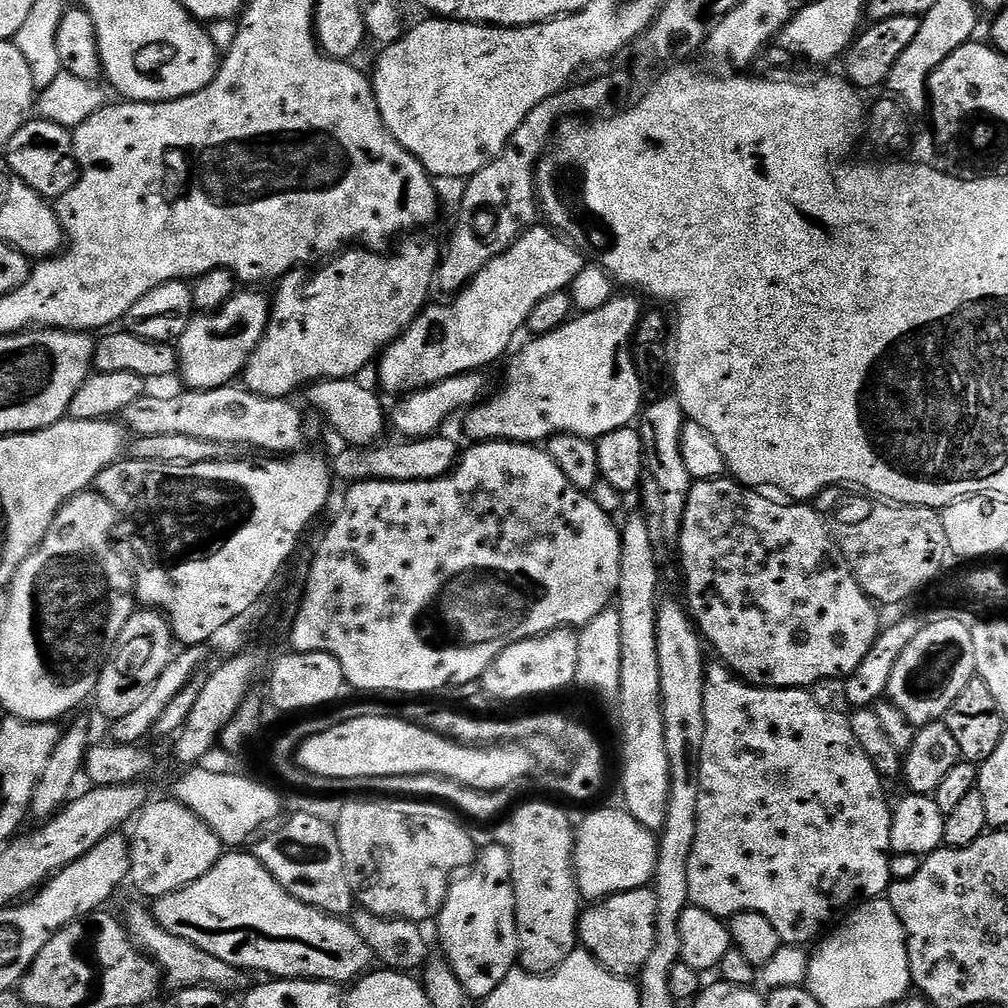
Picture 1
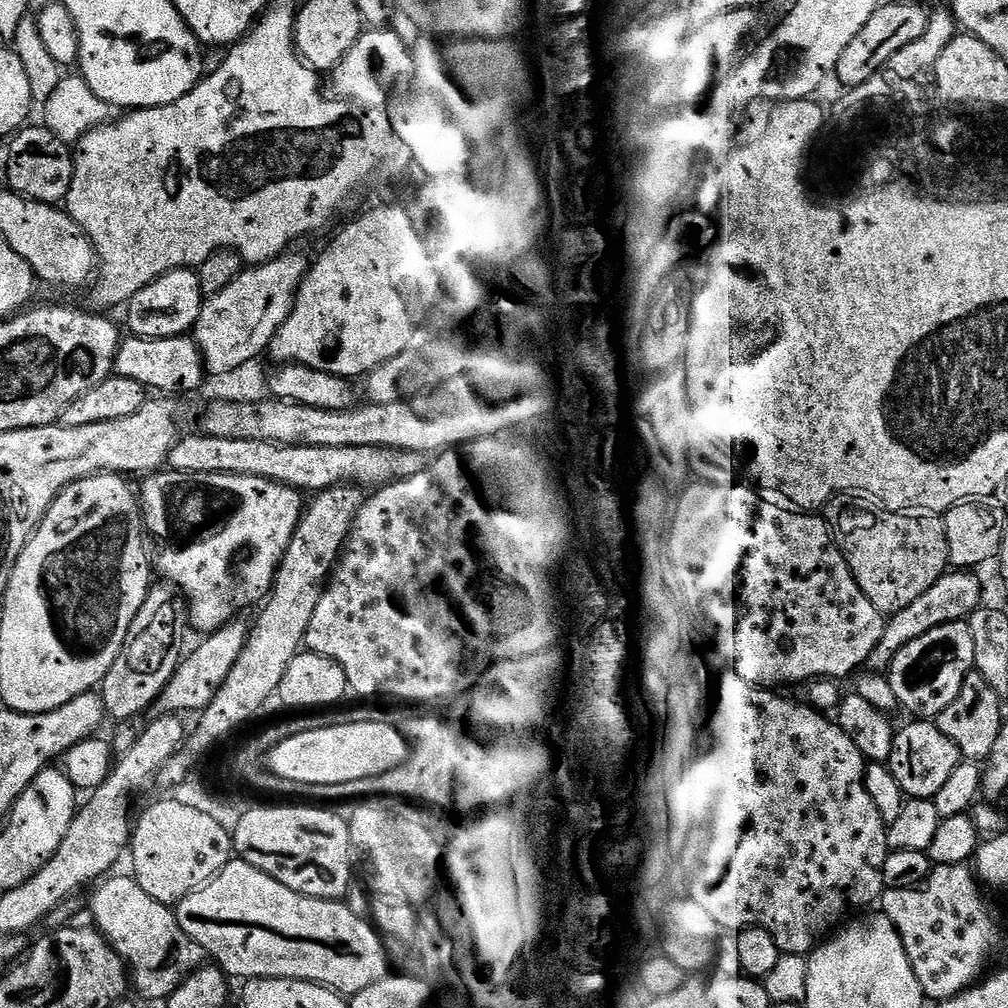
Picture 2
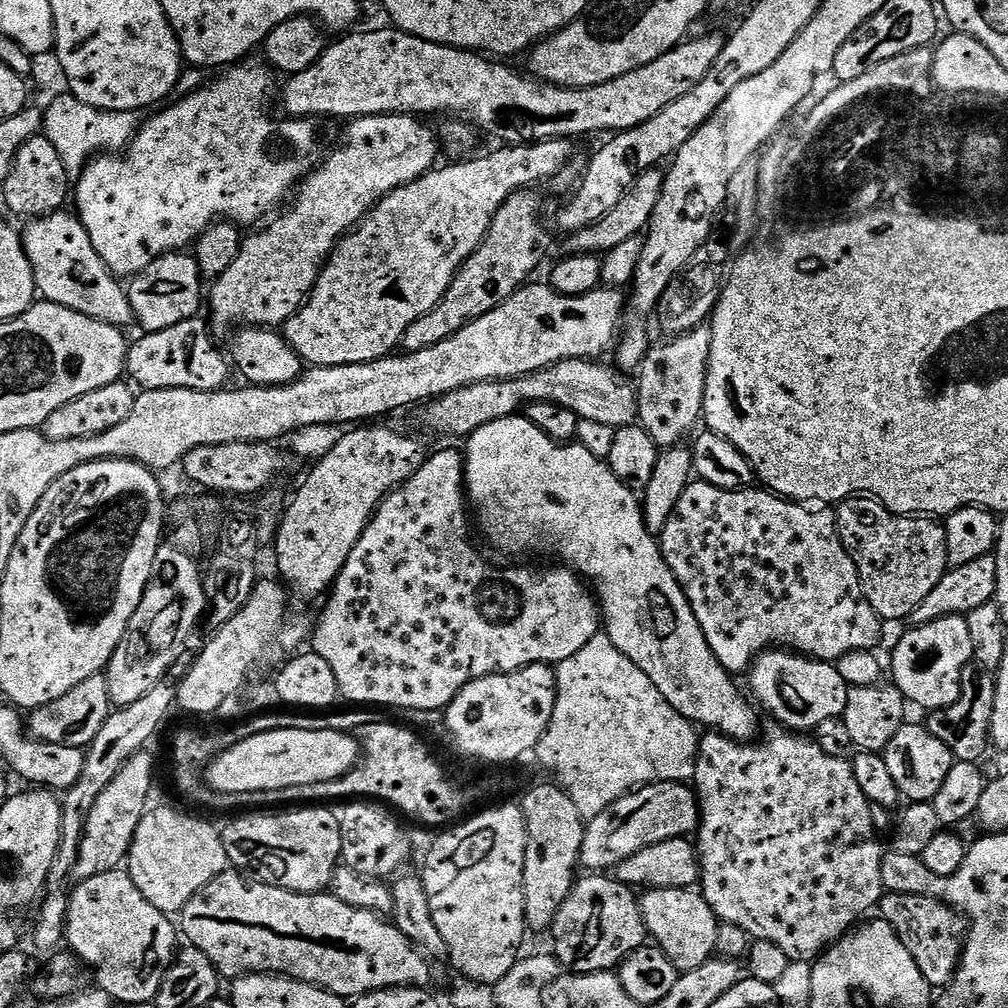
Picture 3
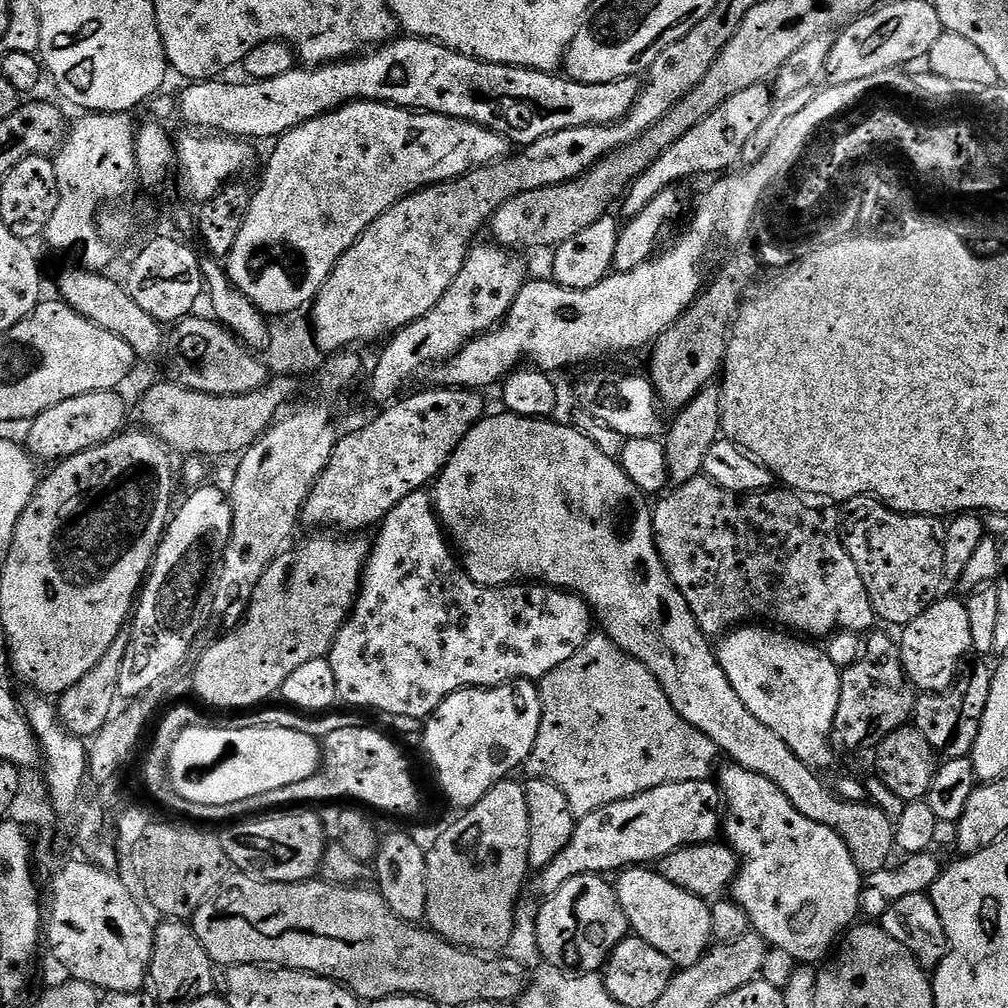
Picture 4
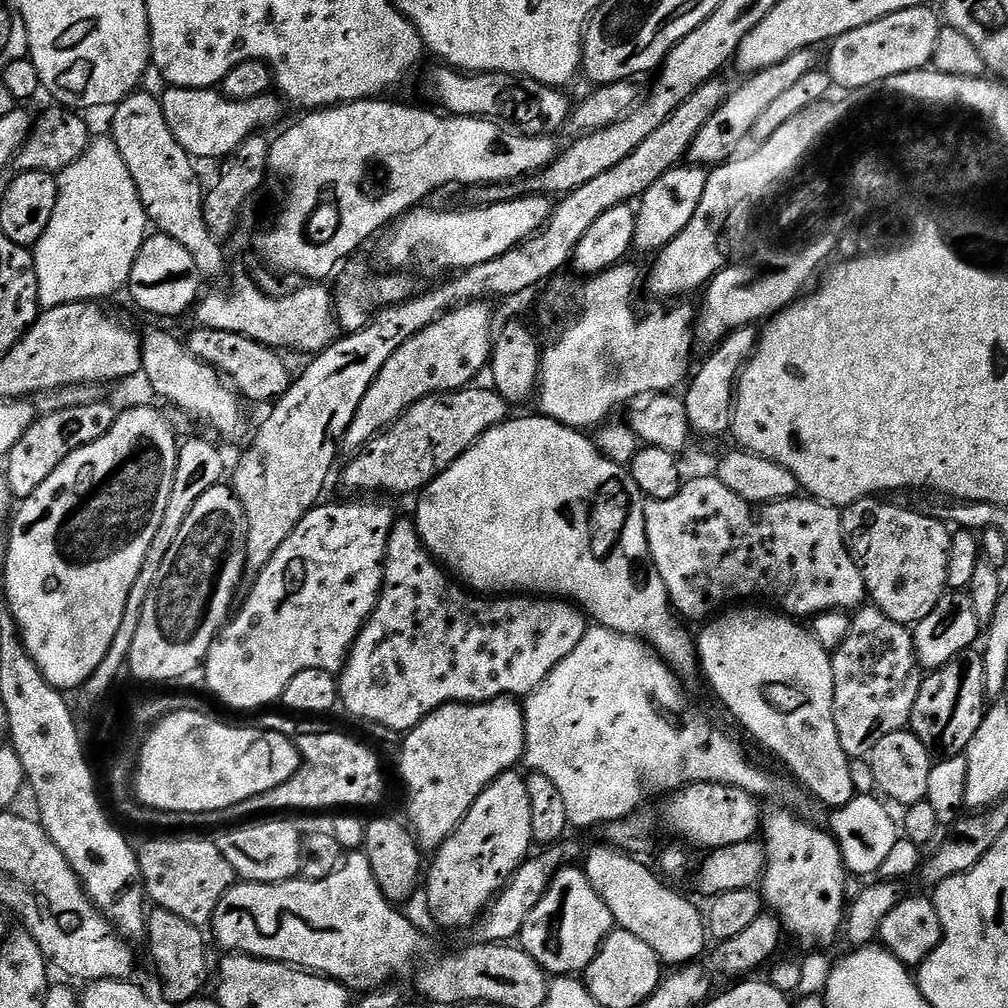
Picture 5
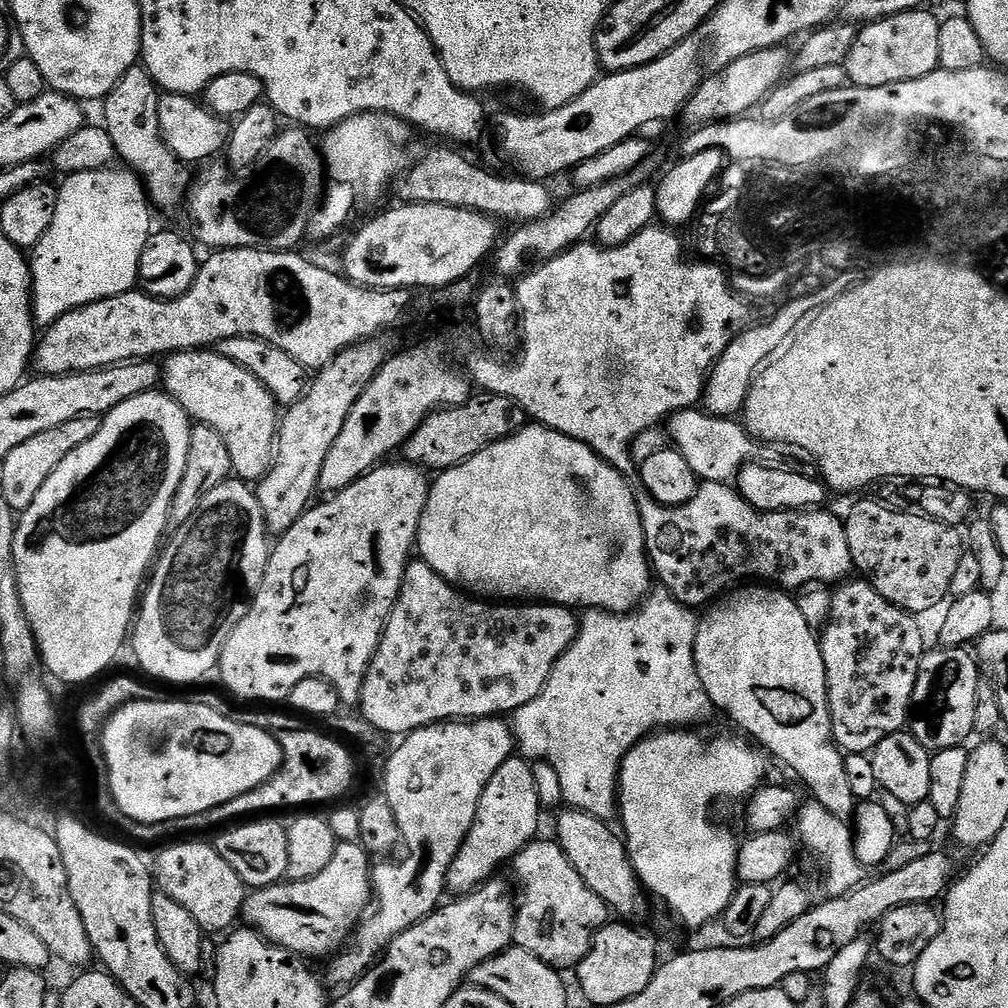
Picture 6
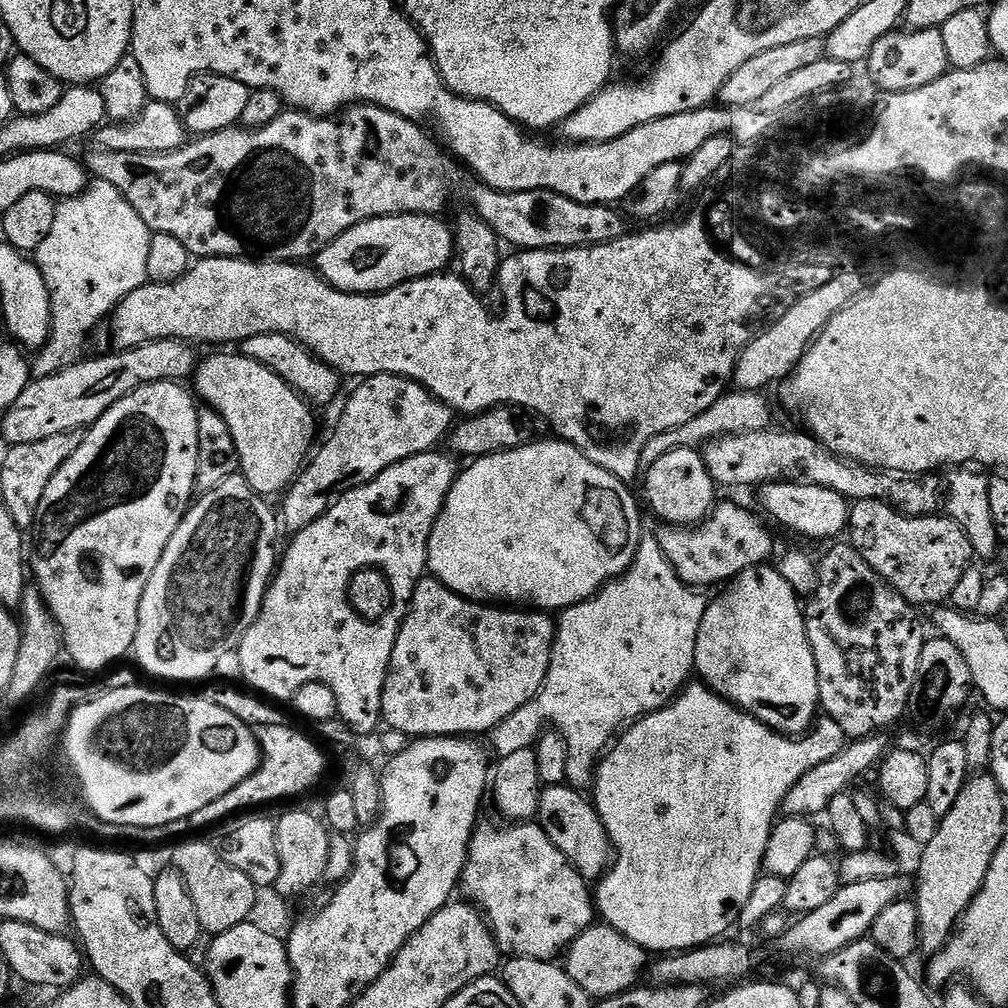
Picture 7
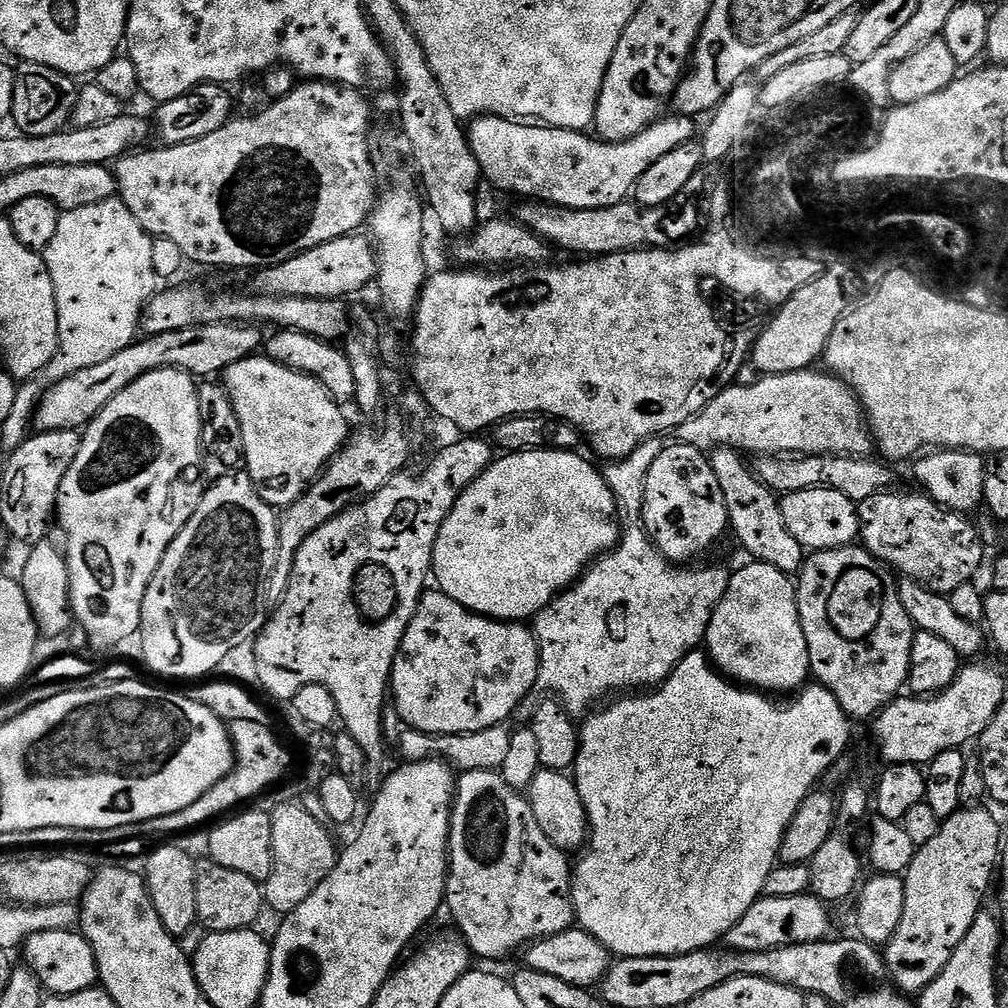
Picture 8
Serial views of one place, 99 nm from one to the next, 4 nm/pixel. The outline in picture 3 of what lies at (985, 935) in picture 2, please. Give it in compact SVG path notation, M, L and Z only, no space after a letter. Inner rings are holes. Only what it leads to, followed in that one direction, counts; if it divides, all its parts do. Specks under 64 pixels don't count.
M888 892L878 905L878 912L896 931L902 946L910 950L910 958L918 962L922 978L934 990L943 990L956 976L964 953L966 924L956 909L929 896L915 896L912 892Z

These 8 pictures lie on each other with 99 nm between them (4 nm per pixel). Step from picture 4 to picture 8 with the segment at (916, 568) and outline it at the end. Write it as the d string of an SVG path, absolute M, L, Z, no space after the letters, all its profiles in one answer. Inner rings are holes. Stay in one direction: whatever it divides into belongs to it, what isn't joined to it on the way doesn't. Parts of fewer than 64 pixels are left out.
M923 491L879 492L859 501L859 539L874 559L893 573L914 580L924 588L951 594L969 583L985 563L983 543L976 525L967 515L935 504Z

